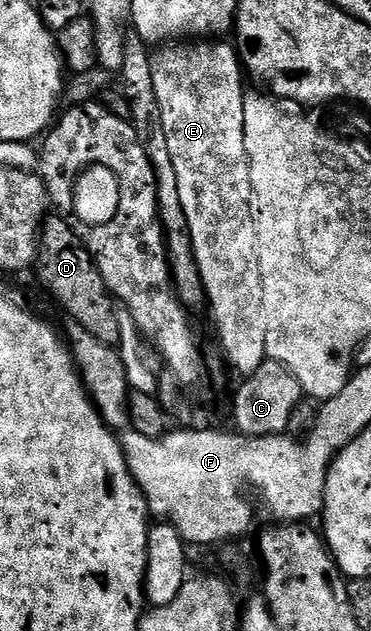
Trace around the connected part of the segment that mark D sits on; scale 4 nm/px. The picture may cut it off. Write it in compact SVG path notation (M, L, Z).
M49 217L41 229L40 252L37 256L36 271L43 286L66 310L66 316L85 327L94 338L101 339L107 345L117 347L121 340L121 331L116 314L117 305L105 280L101 276L99 265L93 262L83 237L77 235L63 217Z

